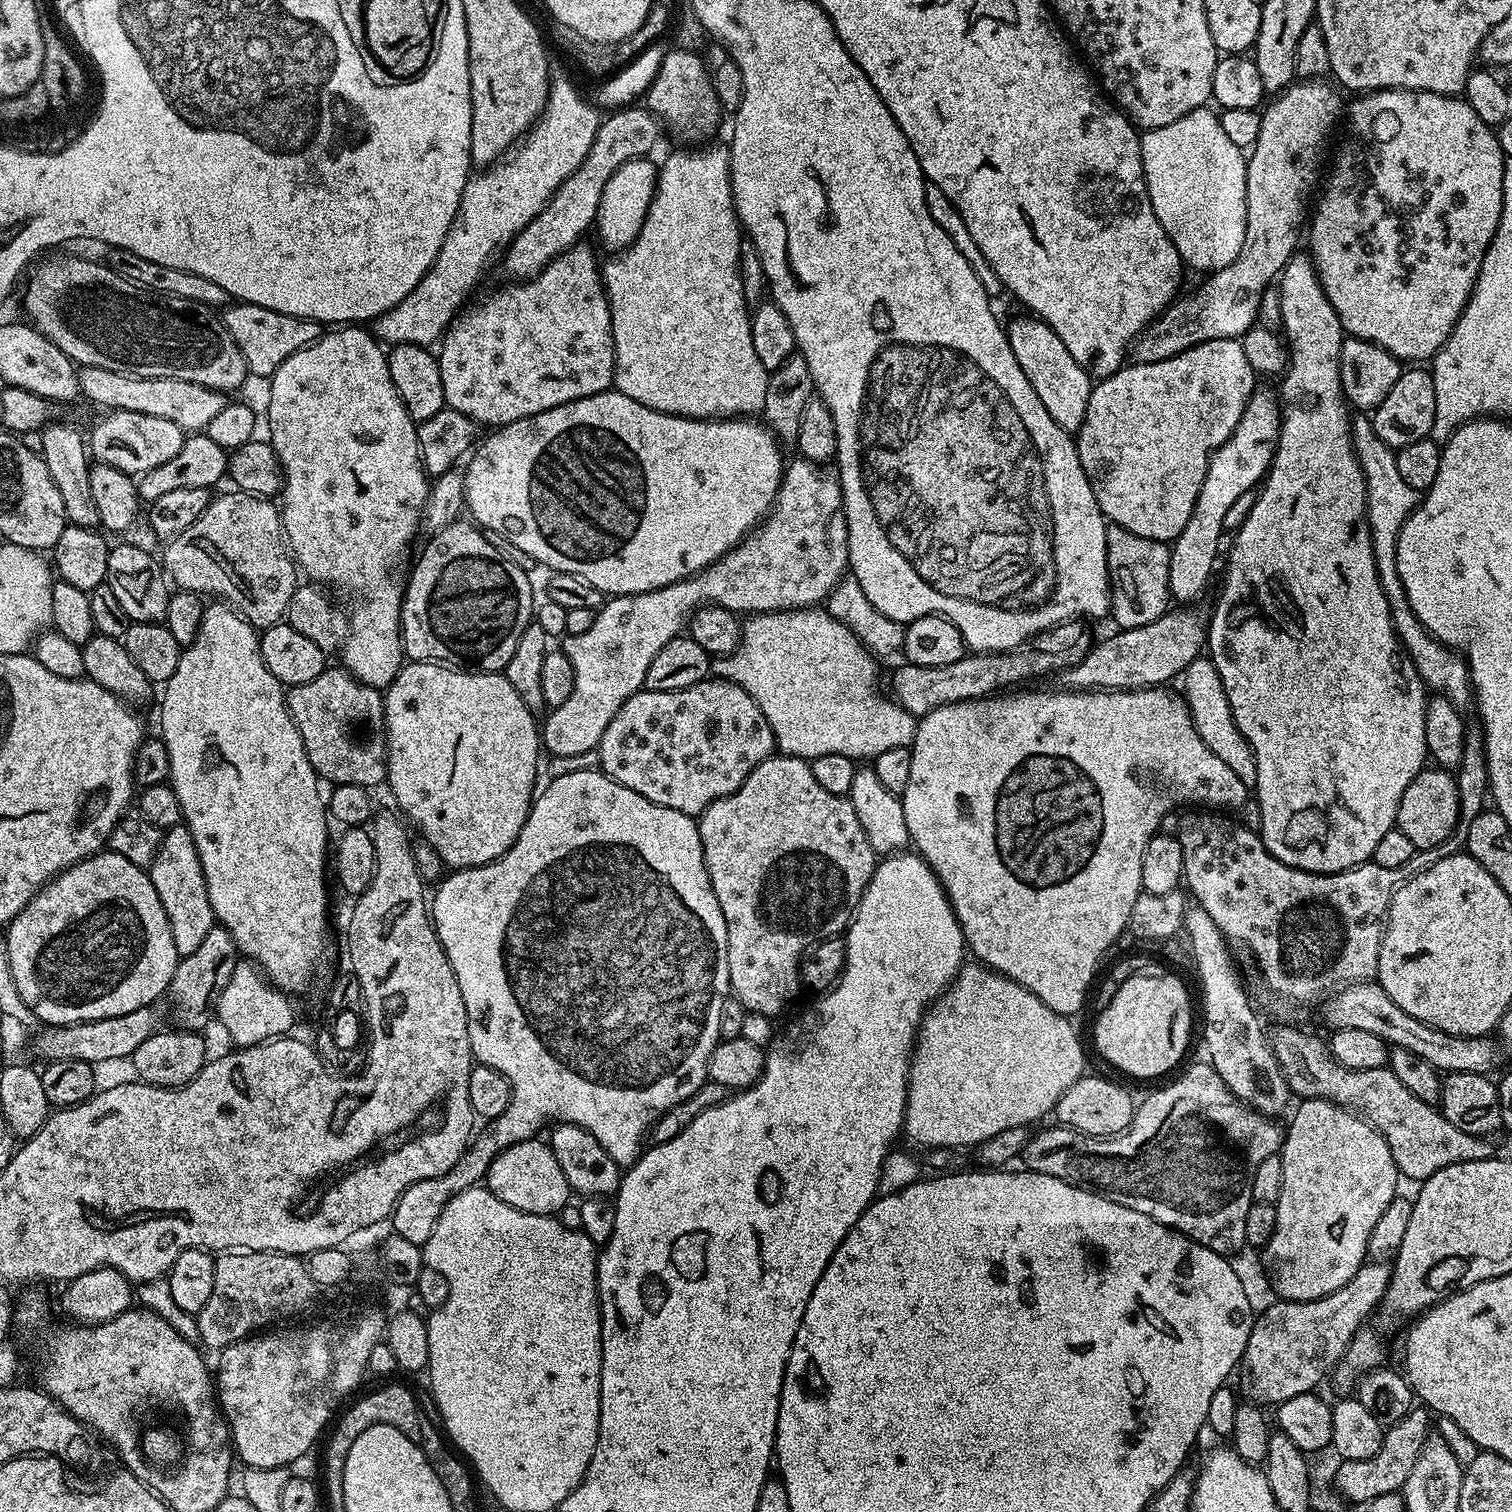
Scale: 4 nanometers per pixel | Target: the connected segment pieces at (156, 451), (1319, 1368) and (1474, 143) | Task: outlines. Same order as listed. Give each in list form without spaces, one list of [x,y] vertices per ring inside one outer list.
[[[109,411],[105,416],[108,417],[93,426],[92,436],[90,432],[91,459],[97,464],[114,466],[114,470],[122,470],[133,478],[162,466],[162,462],[170,462],[186,439],[183,428],[166,422],[166,418],[154,418],[154,414]]]
[[[1383,1260],[1366,1262],[1334,1294],[1326,1294],[1317,1300],[1281,1300],[1277,1299],[1264,1313],[1257,1315],[1252,1322],[1250,1338],[1246,1342],[1244,1358],[1238,1365],[1238,1377],[1240,1376],[1239,1391],[1244,1391],[1243,1399],[1257,1406],[1275,1406],[1286,1402],[1290,1398],[1298,1398],[1298,1394],[1316,1392],[1319,1384],[1327,1376],[1335,1373],[1340,1359],[1346,1354],[1350,1342],[1361,1328],[1365,1327],[1368,1315],[1375,1308],[1379,1309],[1384,1302],[1384,1295],[1390,1286],[1392,1277],[1392,1264]]]
[[[1399,89],[1377,90],[1355,97],[1352,105],[1347,105],[1348,128],[1352,137],[1340,148],[1336,156],[1336,169],[1332,177],[1323,185],[1314,211],[1310,216],[1310,231],[1306,240],[1312,243],[1310,255],[1316,265],[1316,277],[1320,280],[1322,290],[1334,306],[1334,314],[1338,314],[1340,324],[1349,337],[1377,344],[1401,362],[1431,361],[1436,353],[1448,341],[1448,335],[1460,320],[1464,307],[1468,304],[1472,291],[1476,288],[1476,279],[1480,267],[1486,258],[1488,248],[1500,226],[1502,204],[1504,202],[1504,161],[1506,159],[1496,137],[1493,125],[1482,122],[1478,114],[1468,105],[1468,101],[1455,96],[1438,96],[1432,92],[1405,92]]]

